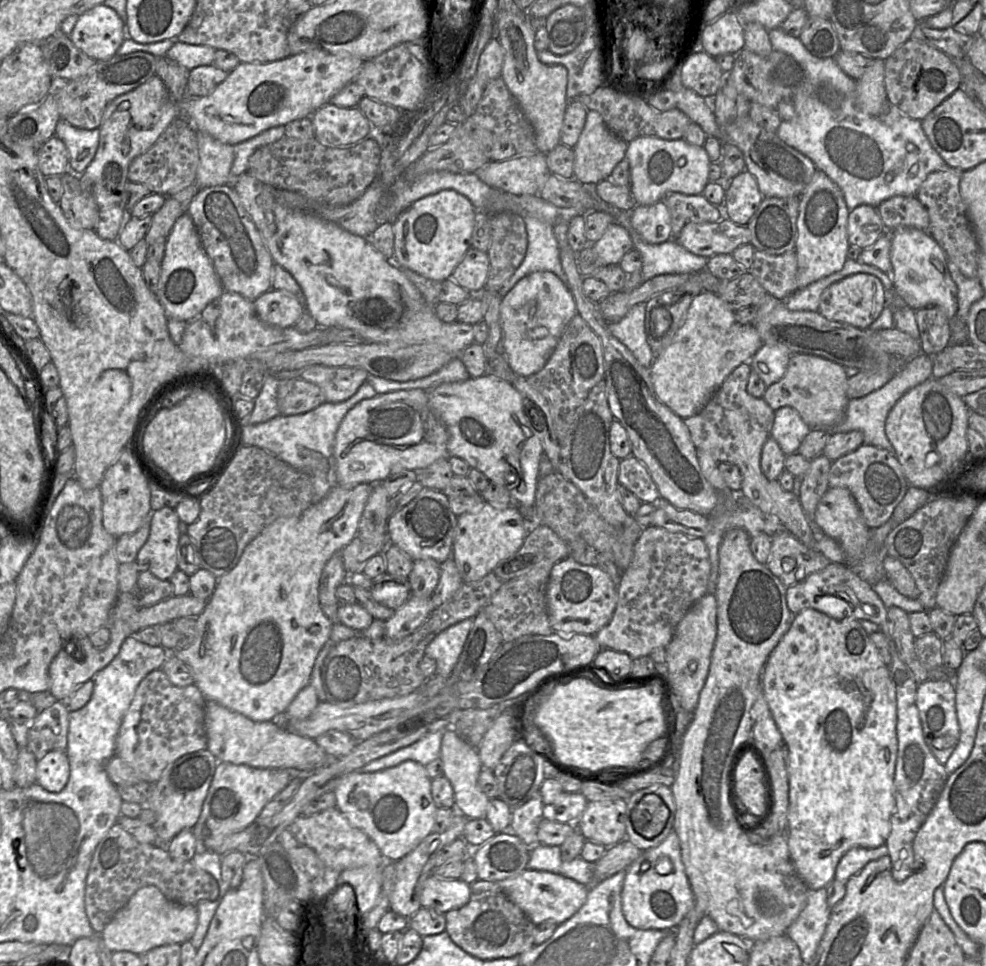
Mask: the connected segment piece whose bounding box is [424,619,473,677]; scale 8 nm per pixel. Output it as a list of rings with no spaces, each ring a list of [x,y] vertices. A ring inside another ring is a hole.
[[[465,619],[441,631],[425,648],[424,655],[437,663],[436,673],[449,677],[464,648],[473,619]]]

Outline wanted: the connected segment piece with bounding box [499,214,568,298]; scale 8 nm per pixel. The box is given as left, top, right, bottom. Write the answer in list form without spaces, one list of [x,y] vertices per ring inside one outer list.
[[[523,214],[523,218],[528,240],[527,251],[520,266],[499,290],[503,298],[521,278],[538,270],[551,271],[568,285],[553,227],[529,214]]]

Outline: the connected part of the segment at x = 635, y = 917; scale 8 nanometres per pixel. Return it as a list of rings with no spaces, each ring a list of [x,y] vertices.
[[[674,830],[656,847],[642,851],[626,869],[621,893],[622,912],[634,928],[670,931],[694,907],[695,896],[681,859],[679,837]]]

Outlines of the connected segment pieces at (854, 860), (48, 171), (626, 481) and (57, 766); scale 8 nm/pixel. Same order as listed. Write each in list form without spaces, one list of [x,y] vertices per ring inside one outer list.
[[[886,845],[877,848],[852,848],[842,856],[837,864],[835,879],[846,885],[848,880],[860,872],[870,861],[887,854]]]
[[[56,136],[48,139],[38,150],[38,163],[45,177],[59,176],[70,171],[69,154],[64,142]]]
[[[633,455],[620,460],[618,482],[635,494],[641,502],[652,503],[660,497],[649,471]]]
[[[50,751],[36,763],[36,783],[45,790],[58,793],[69,779],[69,761],[66,752]]]

